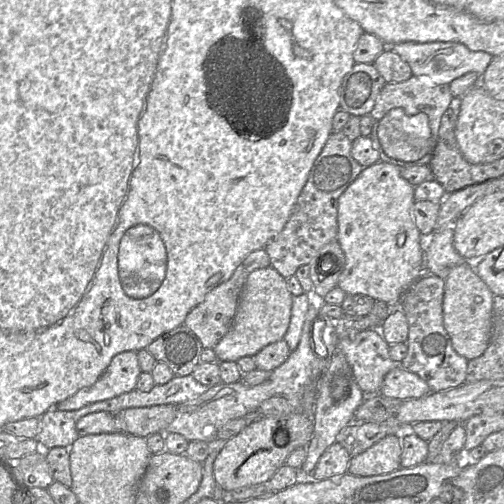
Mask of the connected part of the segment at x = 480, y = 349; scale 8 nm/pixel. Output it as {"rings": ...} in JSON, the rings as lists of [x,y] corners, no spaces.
{"rings":[[[474,261],[453,267],[445,279],[443,324],[453,349],[468,361],[481,356],[490,342],[493,298],[492,291],[474,271]]]}

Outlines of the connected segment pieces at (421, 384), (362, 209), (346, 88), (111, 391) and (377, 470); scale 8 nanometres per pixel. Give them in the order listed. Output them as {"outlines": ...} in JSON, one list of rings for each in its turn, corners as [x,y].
{"outlines":[[[[398,365],[386,374],[377,394],[388,398],[411,399],[430,392],[428,384],[422,378]]],[[[383,161],[366,167],[338,199],[337,241],[345,255],[345,266],[339,277],[337,287],[342,289],[347,295],[367,295],[376,301],[384,302],[388,305],[398,305],[407,289],[424,274],[424,251],[427,238],[420,233],[413,220],[412,207],[416,201],[414,197],[414,186],[401,176],[400,168],[397,165]]],[[[356,63],[339,88],[340,108],[353,116],[370,114],[386,81],[372,63]]],[[[121,352],[112,358],[109,366],[92,386],[78,390],[54,408],[61,411],[74,411],[130,392],[136,389],[141,372],[137,352]]],[[[387,435],[370,448],[351,458],[348,473],[369,477],[388,474],[401,467],[401,436]]]]}

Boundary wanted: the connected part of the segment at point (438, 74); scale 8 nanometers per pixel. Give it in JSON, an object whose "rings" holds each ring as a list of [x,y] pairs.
{"rings":[[[434,41],[426,43],[400,42],[388,46],[411,67],[412,75],[430,81],[430,84],[449,84],[468,73],[483,75],[493,56],[484,51],[473,51],[459,42]]]}

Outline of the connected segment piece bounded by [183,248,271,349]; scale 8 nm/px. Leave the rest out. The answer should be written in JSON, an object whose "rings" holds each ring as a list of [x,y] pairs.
{"rings":[[[264,248],[251,252],[236,268],[229,280],[207,293],[203,302],[187,314],[183,324],[198,337],[203,348],[213,349],[231,328],[248,275],[254,270],[266,268],[270,265],[270,258]]]}

